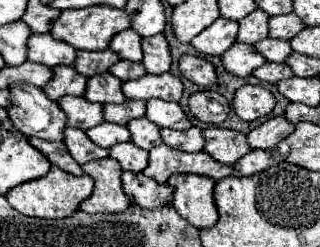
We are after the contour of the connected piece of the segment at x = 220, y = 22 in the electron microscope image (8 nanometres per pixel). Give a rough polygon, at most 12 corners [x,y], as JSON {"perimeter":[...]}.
{"perimeter":[[218,18],[190,44],[222,56],[236,42],[238,22]]}

